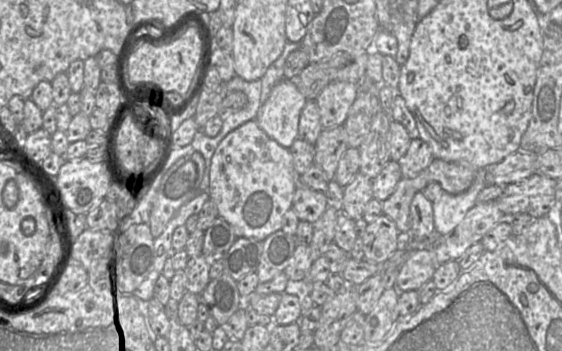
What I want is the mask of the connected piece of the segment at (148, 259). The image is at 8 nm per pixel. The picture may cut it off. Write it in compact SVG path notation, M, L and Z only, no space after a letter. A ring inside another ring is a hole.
M132 224L115 231L107 257L107 273L111 287L119 293L132 294L149 301L152 296L152 286L155 287L159 276L163 273L162 261L156 261L156 256L154 237L149 224Z

